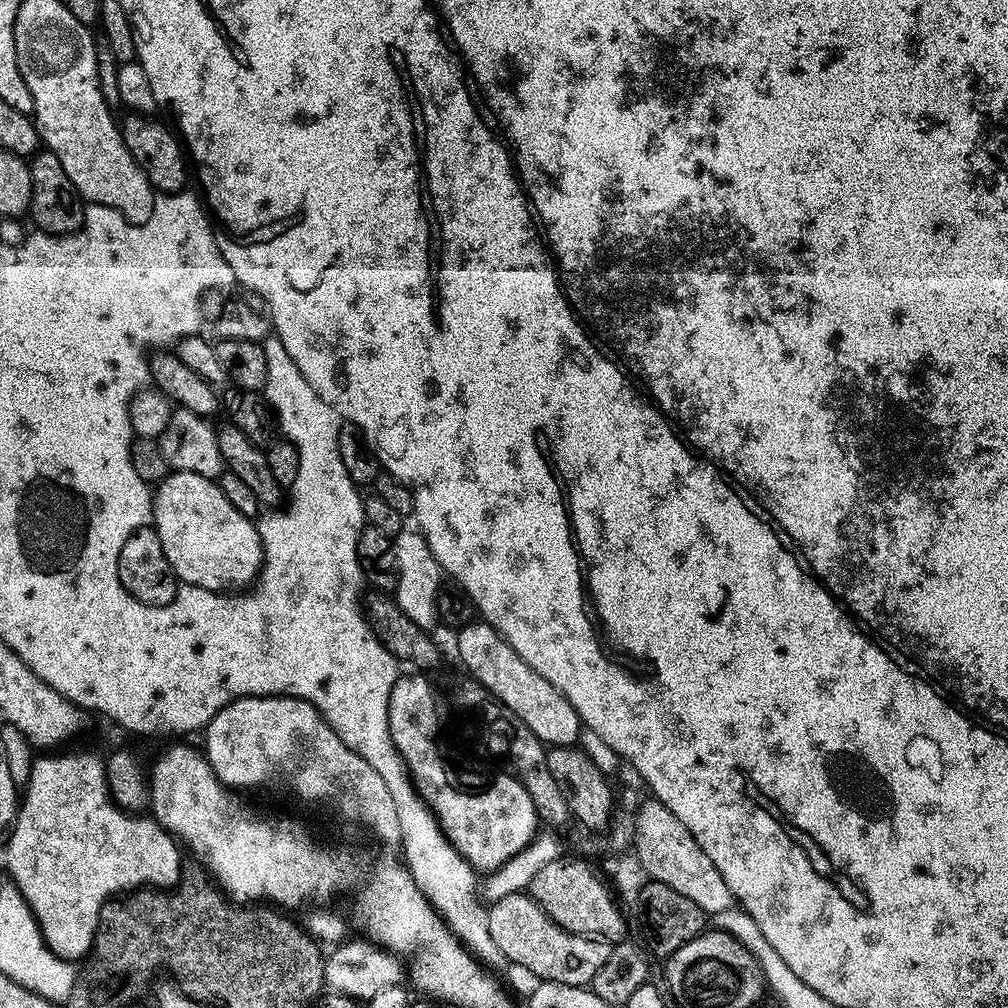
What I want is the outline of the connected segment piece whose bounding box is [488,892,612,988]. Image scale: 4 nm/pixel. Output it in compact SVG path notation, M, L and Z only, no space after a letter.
M515 892L506 898L495 901L488 908L488 929L490 930L490 938L494 938L494 946L498 946L501 957L512 964L517 964L520 968L525 968L528 972L533 972L537 977L537 981L558 982L565 984L571 988L583 988L591 985L594 974L598 974L600 969L606 962L606 958L610 958L610 950L612 944L607 940L598 940L590 936L579 936L573 932L562 930L542 909L538 907L532 900L532 897L524 892Z

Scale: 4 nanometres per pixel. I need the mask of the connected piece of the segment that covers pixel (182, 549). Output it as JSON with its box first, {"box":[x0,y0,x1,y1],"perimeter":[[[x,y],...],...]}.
{"box":[152,471,264,594],"perimeter":[[[169,471],[165,480],[155,485],[152,520],[166,560],[181,585],[193,584],[211,592],[236,594],[247,589],[260,575],[264,566],[264,551],[259,527],[249,517],[243,516],[230,502],[230,498],[222,494],[217,481],[202,478],[202,474]]]}

